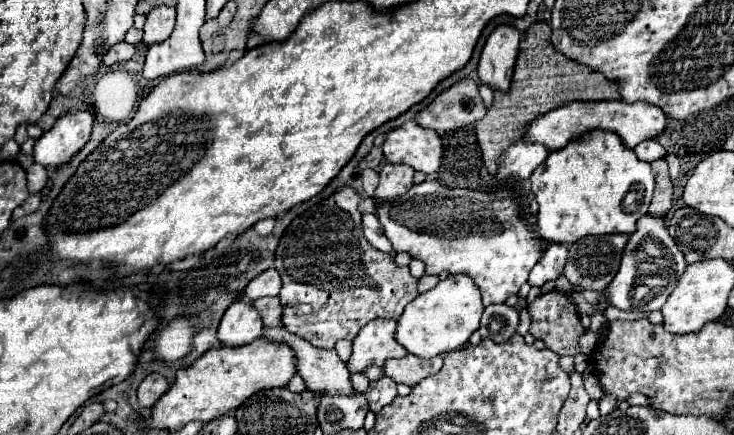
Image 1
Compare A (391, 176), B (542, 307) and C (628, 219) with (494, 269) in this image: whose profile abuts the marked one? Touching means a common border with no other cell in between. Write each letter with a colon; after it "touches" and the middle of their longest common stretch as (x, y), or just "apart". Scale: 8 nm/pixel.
A: touches (395, 198)
B: apart
C: touches (539, 235)

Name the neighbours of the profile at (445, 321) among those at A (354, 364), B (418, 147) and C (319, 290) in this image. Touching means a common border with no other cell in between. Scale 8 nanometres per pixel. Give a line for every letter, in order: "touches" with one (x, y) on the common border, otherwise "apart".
A: touches (398, 339)
B: apart
C: touches (405, 306)

